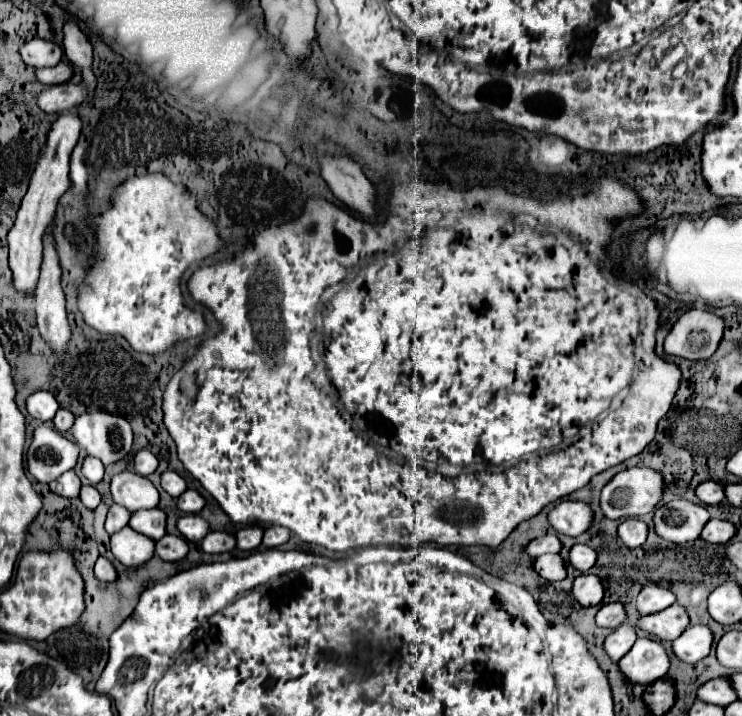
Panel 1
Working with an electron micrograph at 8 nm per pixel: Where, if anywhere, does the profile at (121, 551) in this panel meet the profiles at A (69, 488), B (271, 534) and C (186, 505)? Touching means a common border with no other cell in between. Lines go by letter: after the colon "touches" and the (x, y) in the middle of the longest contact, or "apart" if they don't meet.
A: apart
B: apart
C: apart

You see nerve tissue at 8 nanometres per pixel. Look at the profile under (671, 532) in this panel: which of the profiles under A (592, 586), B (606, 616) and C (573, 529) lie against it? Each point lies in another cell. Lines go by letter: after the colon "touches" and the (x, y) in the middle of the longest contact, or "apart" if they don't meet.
A: apart
B: apart
C: apart

